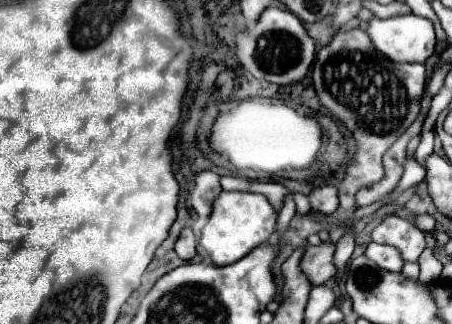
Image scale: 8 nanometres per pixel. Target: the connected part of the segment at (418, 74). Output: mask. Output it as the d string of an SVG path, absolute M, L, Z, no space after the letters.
M352 29L352 31L336 33L334 39L316 53L316 61L312 65L312 83L314 83L320 105L324 105L334 117L338 117L344 123L344 127L352 133L352 137L356 141L356 155L352 157L350 165L346 167L344 179L338 183L340 207L332 215L326 215L322 219L312 215L312 211L308 213L308 217L312 217L314 221L320 221L320 223L330 223L330 225L332 223L350 223L348 219L352 219L354 211L358 209L356 199L354 199L358 189L374 185L384 177L384 167L382 167L384 153L392 147L394 141L400 139L400 135L414 123L414 119L420 113L420 99L422 99L422 91L424 91L424 65L382 61L382 59L378 59L372 43L368 41L368 35L362 29Z

